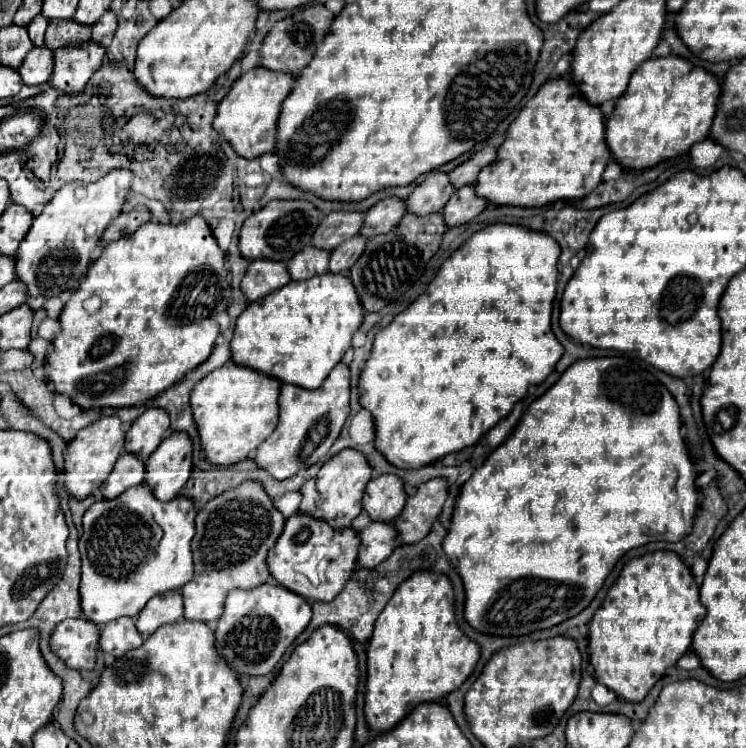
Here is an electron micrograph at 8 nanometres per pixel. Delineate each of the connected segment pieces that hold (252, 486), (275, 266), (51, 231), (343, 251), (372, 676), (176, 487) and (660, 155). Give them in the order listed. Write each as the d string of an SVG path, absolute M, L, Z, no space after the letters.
M245 480L217 498L209 500L197 514L197 532L191 542L195 576L181 588L185 600L185 618L215 624L233 588L255 588L271 580L267 568L267 554L275 546L285 516L275 508L271 496L259 480Z
M259 258L249 264L247 274L241 282L241 288L247 296L247 300L253 302L253 300L267 296L271 290L285 286L287 282L291 282L291 276L289 276L285 262Z
M111 170L103 178L99 178L93 184L87 182L67 182L43 208L43 212L33 220L31 230L23 238L19 250L17 250L17 276L27 284L29 296L57 296L65 290L77 290L83 278L87 276L87 270L91 266L93 250L99 246L99 240L103 236L103 230L121 214L123 204L127 202L127 196L131 194L131 180L133 170Z
M355 236L355 238L349 238L347 242L339 244L333 252L331 252L331 262L329 262L329 270L331 272L341 272L341 274L347 274L349 268L359 260L359 256L365 252L365 244L367 244L367 238L363 236Z
M417 570L395 590L391 602L387 602L383 614L375 622L367 646L367 694L365 716L373 730L387 732L395 728L419 702L439 702L453 690L457 690L475 670L481 656L481 646L471 642L457 624L455 616L455 590L451 580L443 572Z
M173 432L167 436L145 466L145 484L151 486L153 494L163 502L175 498L189 480L193 468L193 442L189 434Z
M665 56L665 58L649 58L639 66L639 70L631 76L631 82L625 94L617 100L617 106L607 120L607 144L611 146L611 154L621 162L627 170L645 170L655 166L659 160L673 158L689 152L689 148L697 142L703 142L709 136L711 122L717 114L717 104L721 98L721 82L715 74L707 72L701 66L693 66L681 56Z

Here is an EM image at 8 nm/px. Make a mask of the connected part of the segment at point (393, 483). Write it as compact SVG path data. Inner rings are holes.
M383 474L373 478L363 494L363 508L373 520L391 522L401 514L407 502L405 484L395 474Z

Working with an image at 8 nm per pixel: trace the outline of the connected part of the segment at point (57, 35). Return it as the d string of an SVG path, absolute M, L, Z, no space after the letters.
M51 20L45 34L45 44L47 48L57 50L65 44L85 42L89 38L91 38L91 26L83 26L73 20Z

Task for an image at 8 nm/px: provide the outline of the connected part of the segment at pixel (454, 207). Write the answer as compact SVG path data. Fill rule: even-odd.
M461 186L461 190L455 190L451 200L443 208L443 216L447 226L453 228L471 222L485 208L487 208L487 200L475 194L475 186Z

